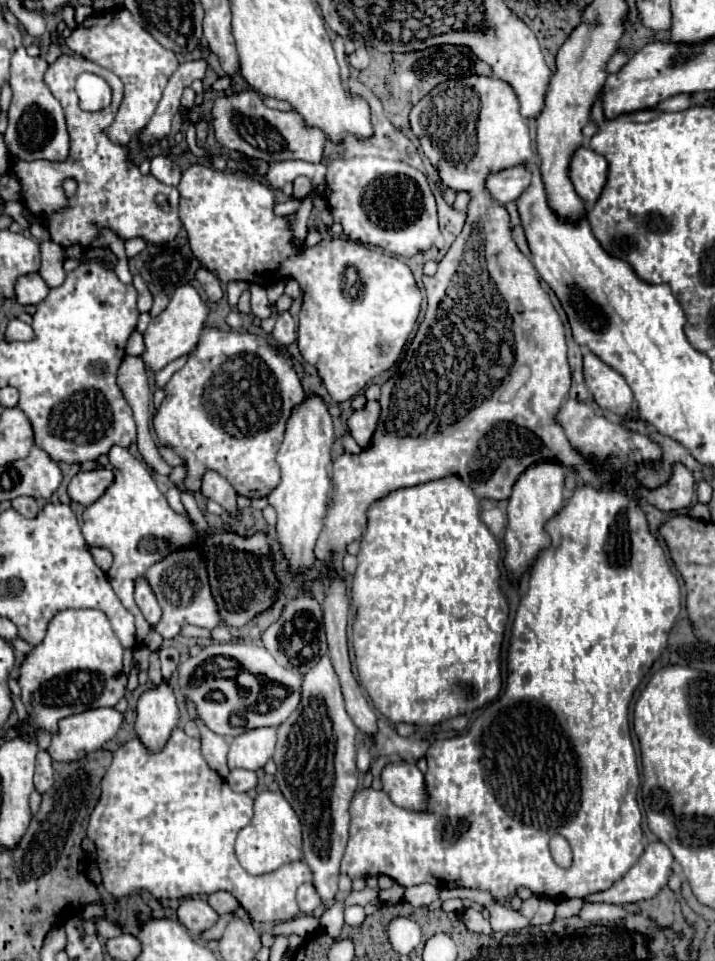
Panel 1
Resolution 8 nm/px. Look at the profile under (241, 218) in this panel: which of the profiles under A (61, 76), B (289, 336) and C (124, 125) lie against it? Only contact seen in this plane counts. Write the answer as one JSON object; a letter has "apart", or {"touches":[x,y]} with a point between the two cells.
{"A":{"touches":[177,206]},"B":{"touches":[297,331]},"C":"apart"}

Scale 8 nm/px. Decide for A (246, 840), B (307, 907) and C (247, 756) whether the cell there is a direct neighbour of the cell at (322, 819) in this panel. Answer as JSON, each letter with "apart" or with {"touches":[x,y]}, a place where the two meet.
{"A":{"touches":[298,818]},"B":{"touches":[317,892]},"C":{"touches":[276,742]}}

